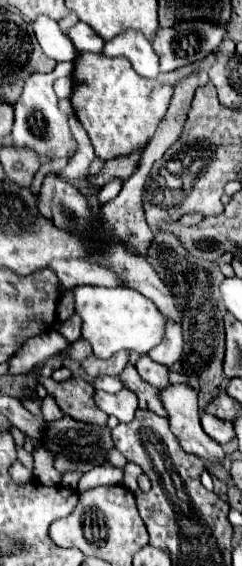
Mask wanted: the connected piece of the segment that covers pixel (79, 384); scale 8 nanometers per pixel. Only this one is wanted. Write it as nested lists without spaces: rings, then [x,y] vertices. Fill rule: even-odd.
[[[44,378],[42,382],[46,390],[56,398],[56,404],[66,416],[72,416],[74,420],[80,420],[80,422],[98,424],[98,426],[106,424],[108,414],[94,404],[92,400],[94,388],[88,380],[68,378],[64,382],[54,382],[52,378]]]

